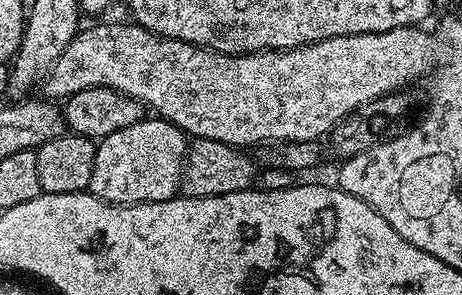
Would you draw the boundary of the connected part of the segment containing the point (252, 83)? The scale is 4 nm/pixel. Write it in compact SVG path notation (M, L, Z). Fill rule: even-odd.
M135 23L128 25L92 25L81 28L75 39L58 55L54 67L49 69L43 78L43 96L48 99L67 99L72 94L85 91L87 88L112 88L126 97L133 97L135 101L141 101L155 116L174 123L179 129L184 130L189 138L218 139L218 143L226 143L237 147L252 147L248 145L263 146L265 143L278 141L320 141L327 138L346 115L353 113L362 103L370 103L379 97L385 97L387 93L395 93L408 87L411 81L416 81L420 76L431 74L437 68L436 41L420 25L403 25L394 27L390 31L381 33L355 33L354 35L342 35L334 39L322 39L309 45L299 45L296 49L265 49L258 53L223 53L217 49L209 49L207 45L195 45L179 41L173 37L163 37L146 27Z

